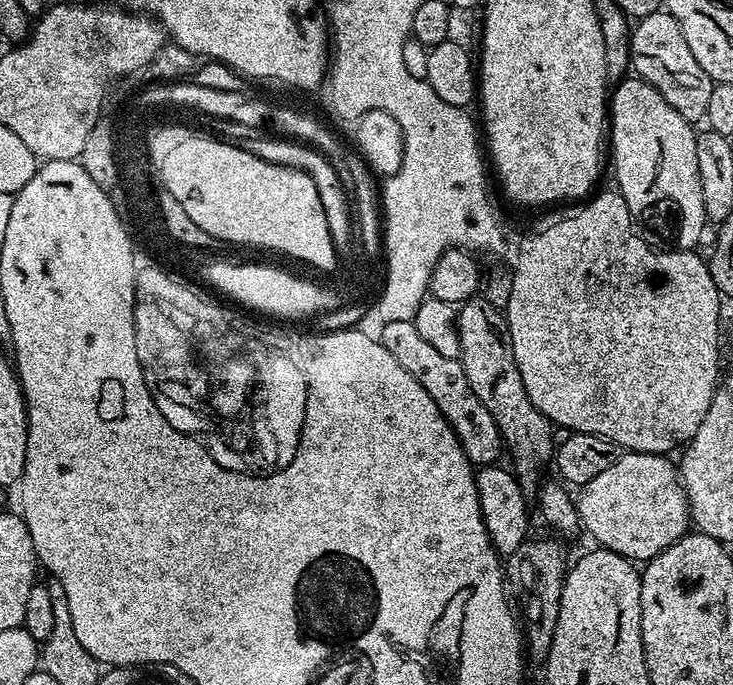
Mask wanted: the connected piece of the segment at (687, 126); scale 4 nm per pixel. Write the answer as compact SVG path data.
M625 78L610 96L610 144L616 184L633 221L644 219L656 232L673 240L680 250L692 250L709 223L702 206L702 182L698 178L698 154L694 151L693 125L654 86L639 78Z

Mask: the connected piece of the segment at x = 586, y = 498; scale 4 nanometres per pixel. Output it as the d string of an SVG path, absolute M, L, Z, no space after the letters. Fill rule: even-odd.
M625 451L617 455L614 466L602 470L598 478L582 485L578 492L576 508L580 512L580 522L585 533L596 539L595 543L611 552L617 552L633 562L653 560L658 553L666 550L674 542L687 536L690 531L688 499L680 485L680 474L675 463L667 455L654 452Z

